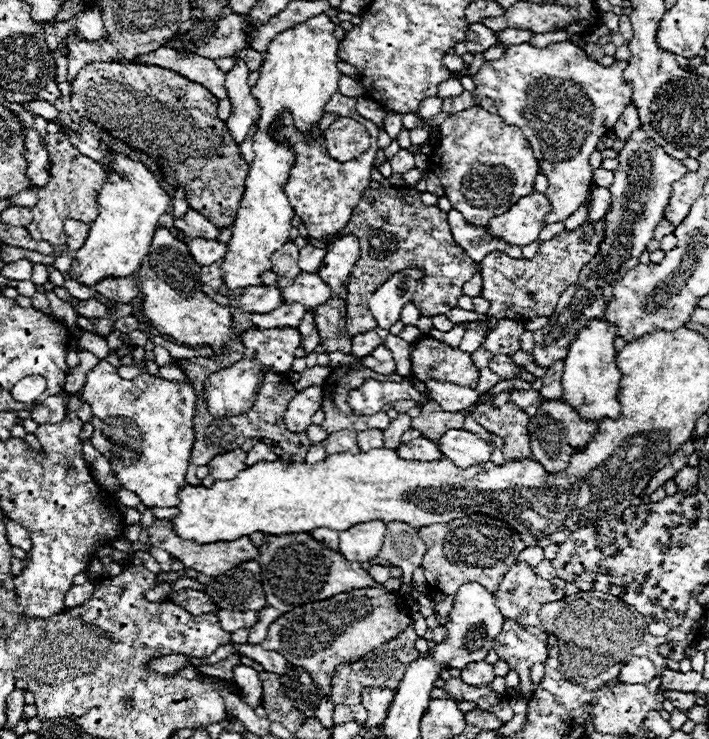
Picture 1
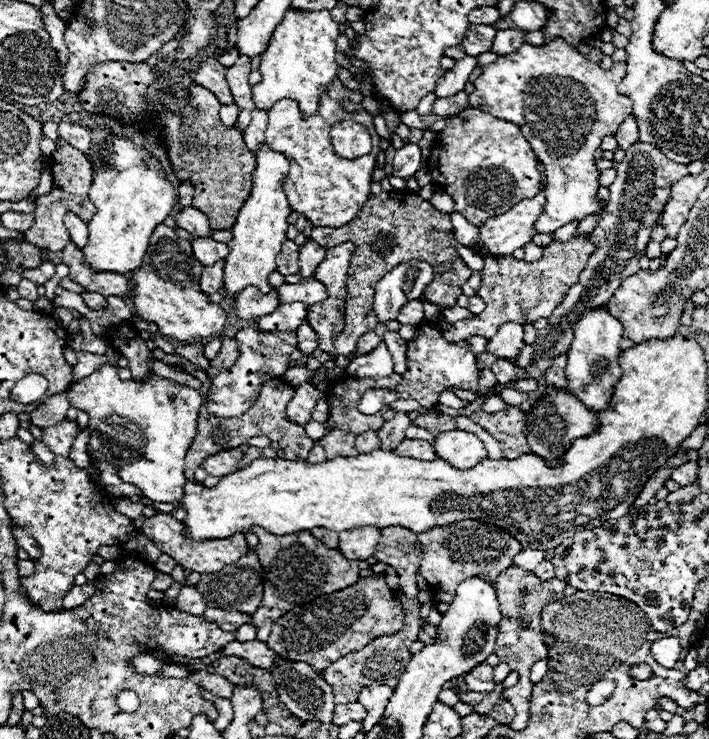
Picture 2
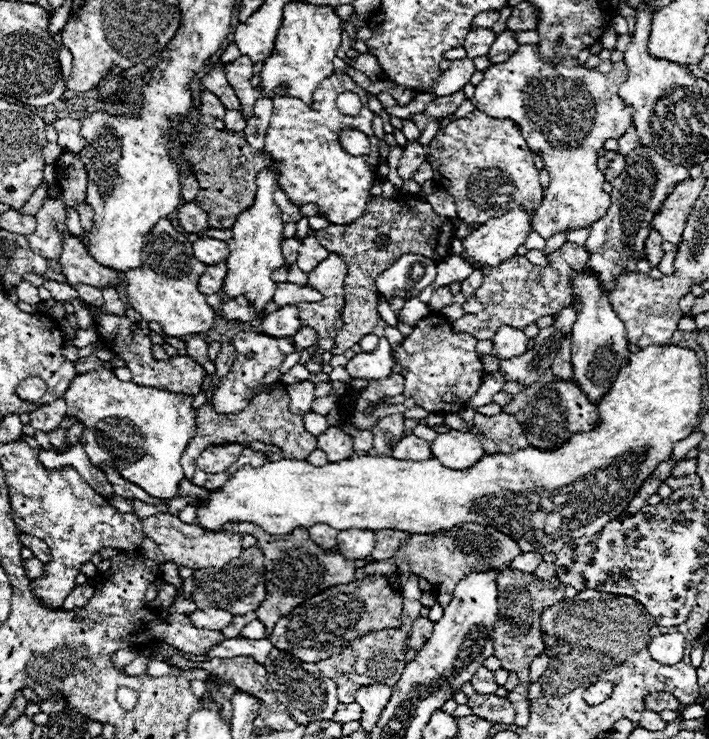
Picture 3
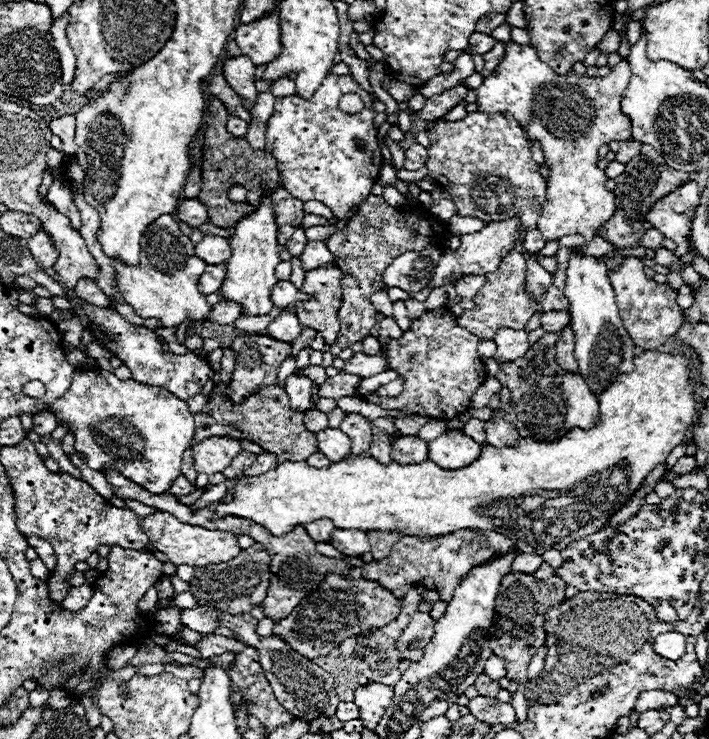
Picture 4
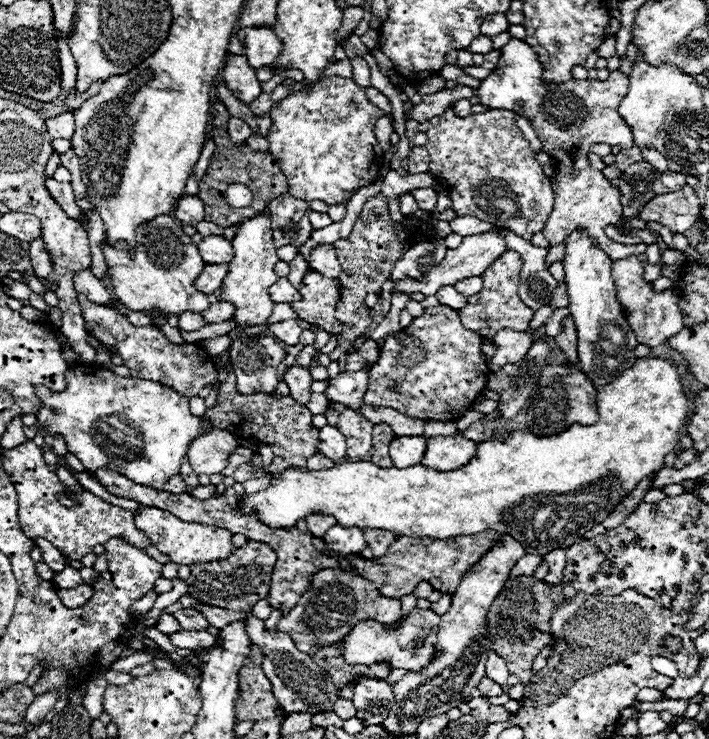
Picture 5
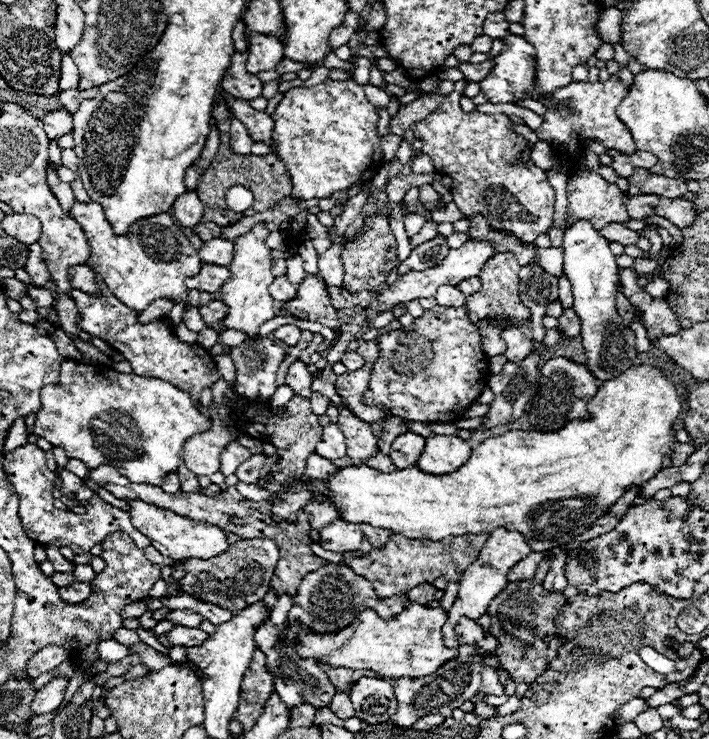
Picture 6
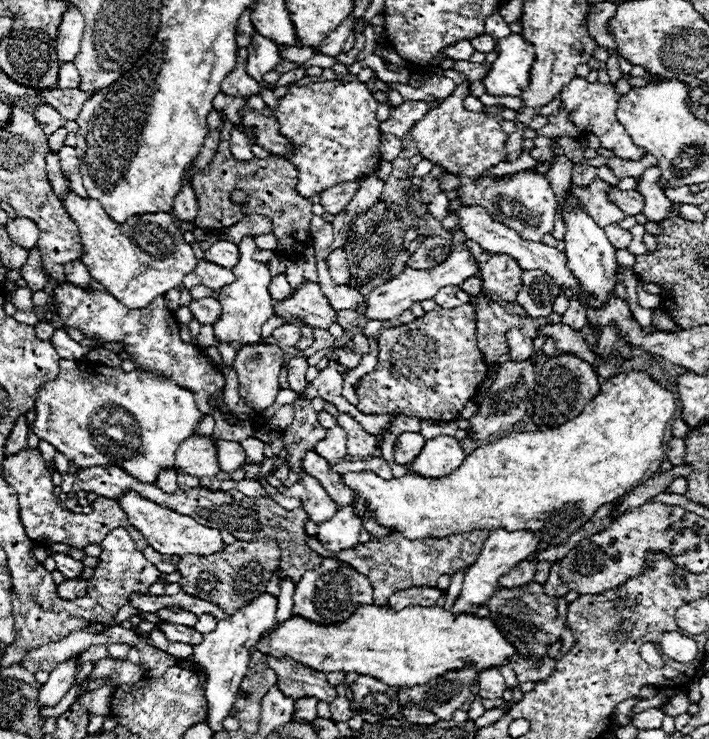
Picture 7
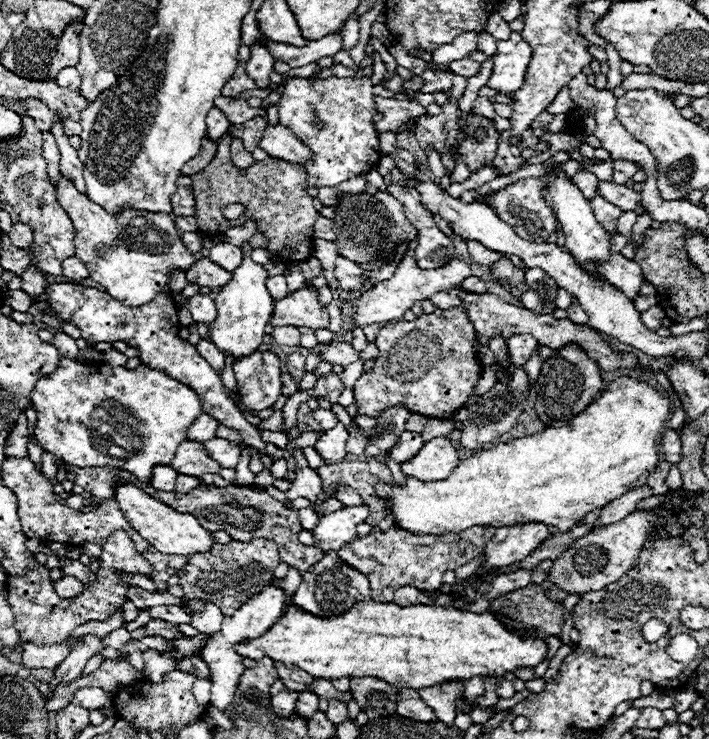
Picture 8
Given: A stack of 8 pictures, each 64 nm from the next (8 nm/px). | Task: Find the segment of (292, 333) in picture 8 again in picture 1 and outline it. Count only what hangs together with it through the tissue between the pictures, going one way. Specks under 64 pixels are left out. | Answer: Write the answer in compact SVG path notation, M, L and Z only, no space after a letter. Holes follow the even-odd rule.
M300 302L294 304L282 304L274 312L250 316L250 320L256 324L256 328L298 328L302 316L306 314L306 308Z

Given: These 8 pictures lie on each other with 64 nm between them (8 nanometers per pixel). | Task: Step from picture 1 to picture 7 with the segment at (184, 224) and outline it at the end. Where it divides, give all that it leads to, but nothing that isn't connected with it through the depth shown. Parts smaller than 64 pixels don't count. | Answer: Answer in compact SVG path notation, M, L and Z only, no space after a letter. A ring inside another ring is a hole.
M182 182L182 192L174 198L172 210L178 220L194 220L198 216L198 200L190 182Z

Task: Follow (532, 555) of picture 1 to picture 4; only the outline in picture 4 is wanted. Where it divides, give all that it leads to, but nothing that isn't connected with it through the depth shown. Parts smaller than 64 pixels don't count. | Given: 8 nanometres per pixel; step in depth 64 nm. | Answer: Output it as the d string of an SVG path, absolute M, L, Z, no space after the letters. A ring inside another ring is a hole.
M518 554L518 560L512 564L512 572L522 572L522 574L534 574L538 566L542 564L542 556L538 554Z

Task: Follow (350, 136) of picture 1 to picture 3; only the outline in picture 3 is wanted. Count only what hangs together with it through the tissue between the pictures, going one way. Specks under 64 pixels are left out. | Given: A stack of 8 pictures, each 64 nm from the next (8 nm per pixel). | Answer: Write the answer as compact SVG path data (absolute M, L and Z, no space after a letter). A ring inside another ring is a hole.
M346 130L340 134L340 142L346 148L346 152L350 152L354 156L362 156L362 154L370 152L370 142L368 142L366 134L362 134L362 132Z

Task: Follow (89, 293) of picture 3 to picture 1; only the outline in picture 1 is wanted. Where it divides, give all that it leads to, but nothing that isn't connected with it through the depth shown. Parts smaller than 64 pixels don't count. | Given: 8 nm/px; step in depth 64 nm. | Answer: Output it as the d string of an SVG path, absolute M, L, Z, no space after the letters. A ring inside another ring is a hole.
M96 298L82 300L74 310L76 310L76 314L92 316L92 318L104 318L104 316L106 316L106 304L102 304L102 302L96 300Z

